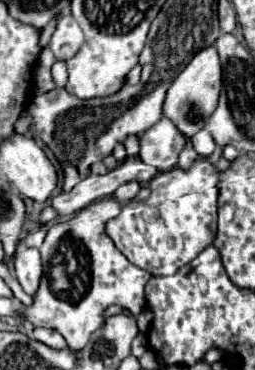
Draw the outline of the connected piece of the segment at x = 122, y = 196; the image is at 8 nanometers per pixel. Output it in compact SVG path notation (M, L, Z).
M132 181L132 183L124 183L124 185L120 185L116 191L114 191L114 199L118 201L118 203L128 203L128 201L132 201L134 197L136 197L136 193L140 191L140 185L136 183L136 181Z

